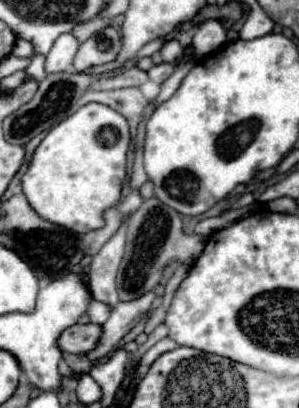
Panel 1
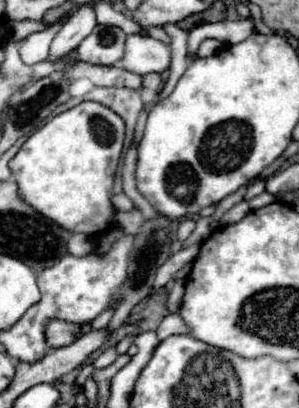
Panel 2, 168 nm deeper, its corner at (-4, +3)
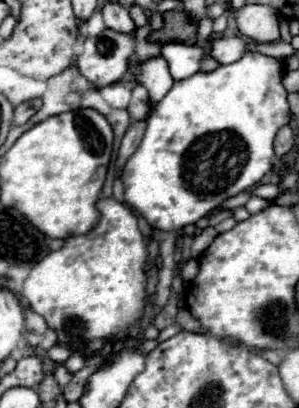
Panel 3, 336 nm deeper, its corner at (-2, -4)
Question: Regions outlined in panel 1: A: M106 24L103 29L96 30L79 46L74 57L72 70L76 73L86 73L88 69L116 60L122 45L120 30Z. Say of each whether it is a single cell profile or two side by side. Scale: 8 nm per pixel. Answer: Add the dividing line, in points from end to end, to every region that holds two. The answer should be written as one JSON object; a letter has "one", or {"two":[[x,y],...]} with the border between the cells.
{"A":"one"}

